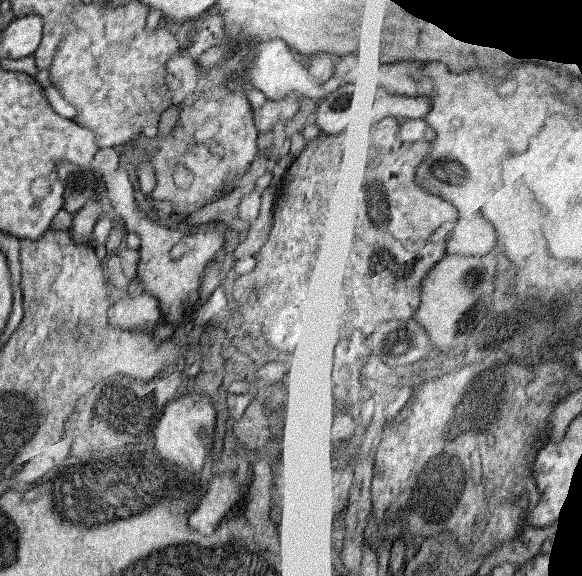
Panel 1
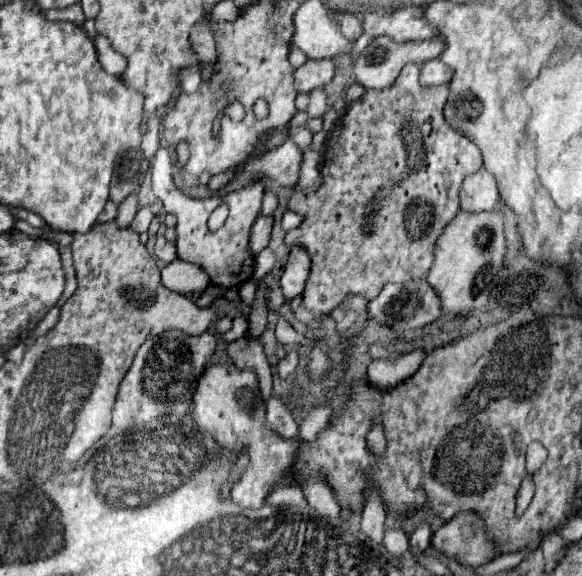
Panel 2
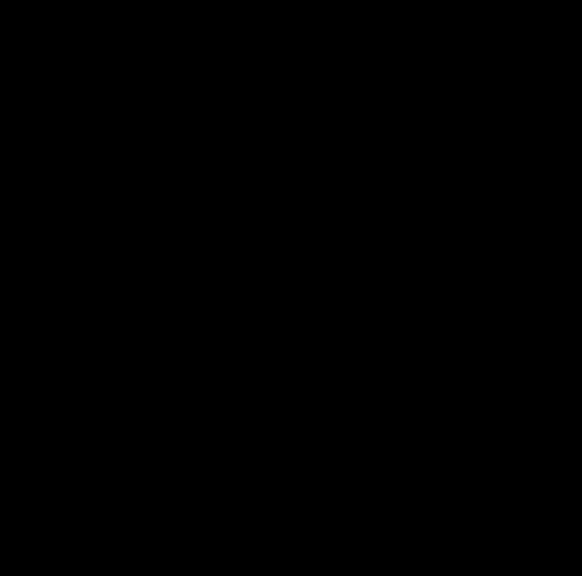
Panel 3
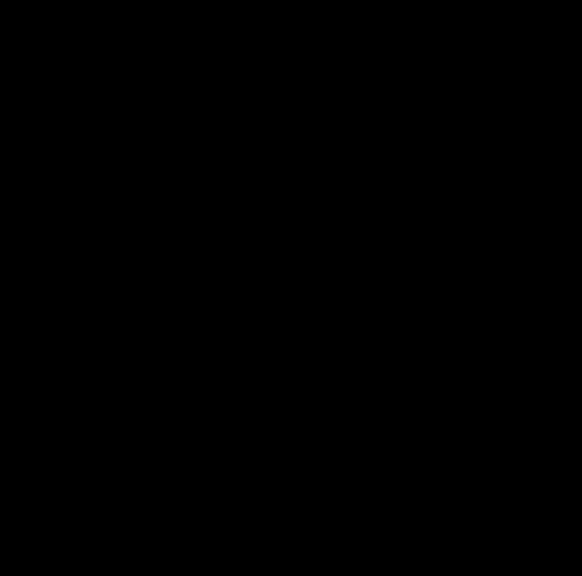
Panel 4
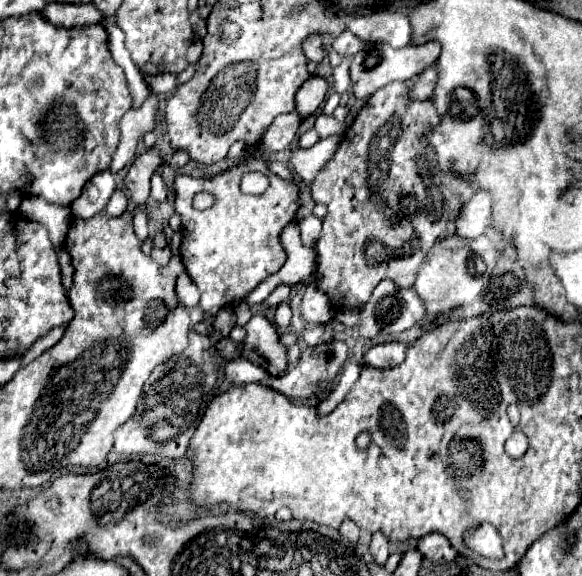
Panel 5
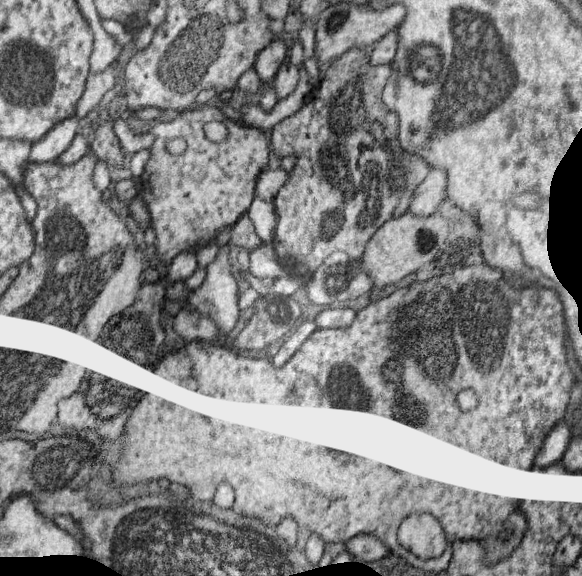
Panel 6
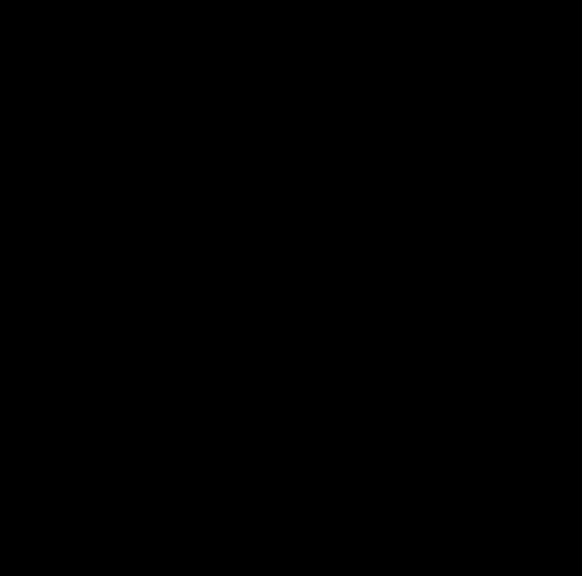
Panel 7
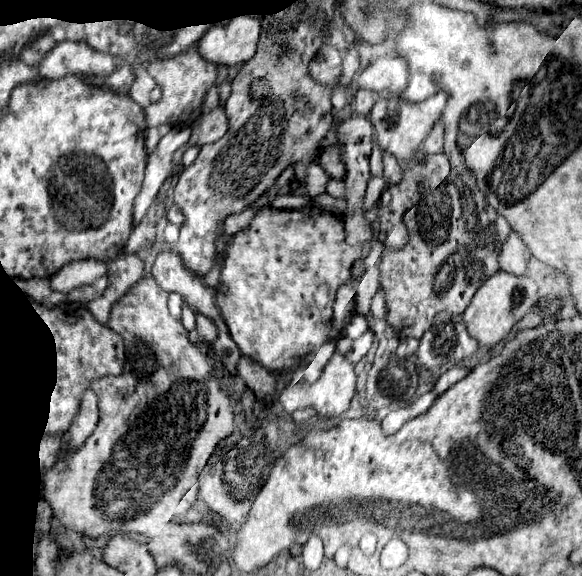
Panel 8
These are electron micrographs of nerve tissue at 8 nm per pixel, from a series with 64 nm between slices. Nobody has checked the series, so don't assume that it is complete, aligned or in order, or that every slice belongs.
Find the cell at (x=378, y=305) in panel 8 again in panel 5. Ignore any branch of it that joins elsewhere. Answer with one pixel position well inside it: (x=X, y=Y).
(x=300, y=268)

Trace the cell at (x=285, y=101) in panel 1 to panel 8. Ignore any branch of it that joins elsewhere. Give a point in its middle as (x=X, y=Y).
(x=331, y=161)

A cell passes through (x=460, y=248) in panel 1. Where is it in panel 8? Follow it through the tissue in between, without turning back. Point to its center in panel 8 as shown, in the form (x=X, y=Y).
(x=513, y=259)

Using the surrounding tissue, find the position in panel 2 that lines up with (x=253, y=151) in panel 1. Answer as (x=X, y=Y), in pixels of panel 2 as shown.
(x=292, y=109)

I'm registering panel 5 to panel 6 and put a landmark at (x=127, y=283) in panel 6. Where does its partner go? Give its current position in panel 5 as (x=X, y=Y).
(x=172, y=338)

